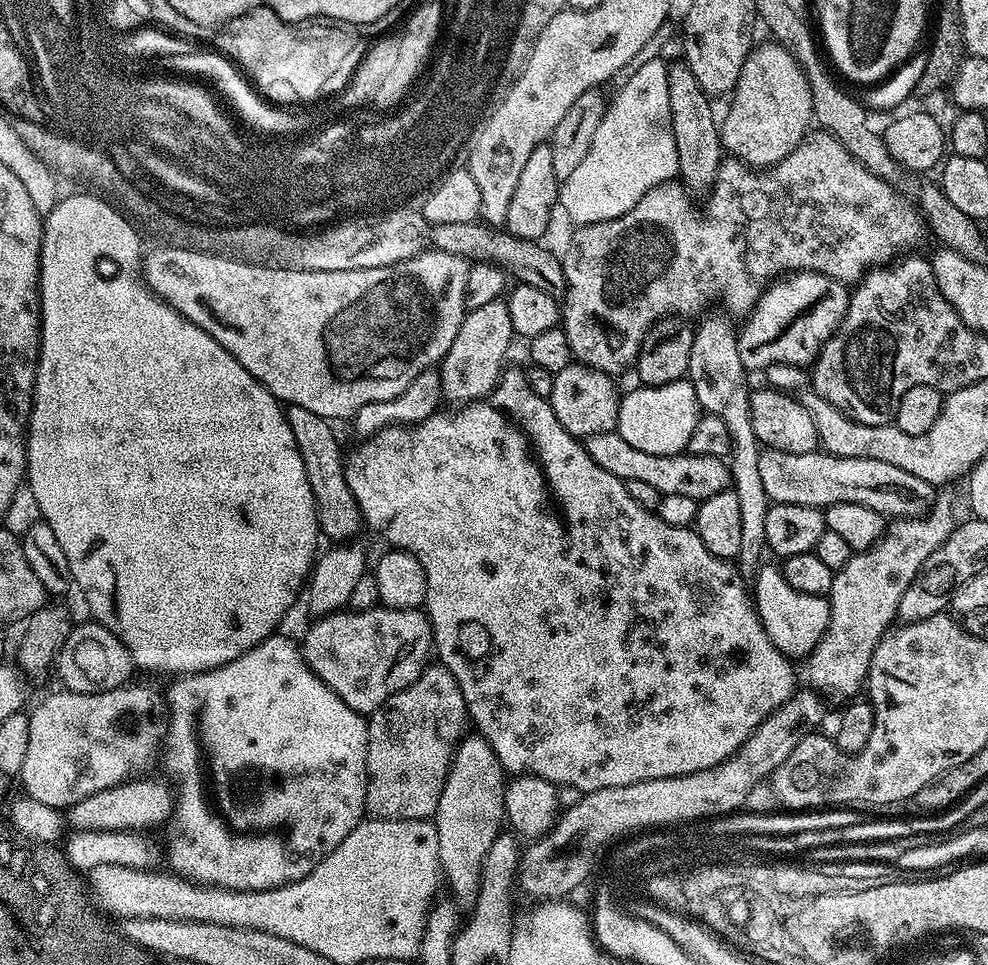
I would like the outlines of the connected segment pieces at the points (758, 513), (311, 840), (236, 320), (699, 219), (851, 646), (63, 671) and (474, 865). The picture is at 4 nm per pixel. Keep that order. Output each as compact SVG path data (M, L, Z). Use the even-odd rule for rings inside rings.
M712 318L710 320L701 319L695 327L690 346L690 366L686 379L694 386L694 394L698 394L698 402L701 409L709 416L722 418L726 422L726 428L732 435L732 454L730 457L730 471L732 474L731 487L738 494L738 507L742 513L742 539L738 546L738 554L735 563L741 577L752 578L760 571L762 561L766 556L768 543L766 542L766 514L768 513L769 499L766 494L766 486L762 486L762 477L758 474L758 458L762 451L760 439L754 434L754 426L750 418L750 398L752 392L748 388L749 369L742 366L742 358L738 358L737 331L728 324L727 319Z
M280 635L267 636L258 646L246 650L246 654L220 668L188 674L188 684L180 682L180 688L176 688L176 692L192 692L192 696L200 696L200 700L204 700L204 716L200 716L200 728L204 728L208 752L212 752L212 772L216 772L216 796L220 796L220 808L224 808L224 816L228 816L228 820L232 820L236 828L244 828L241 837L260 848L260 852L256 852L260 860L252 864L252 872L256 872L256 876L252 876L252 892L295 884L307 872L314 870L314 866L318 866L322 858L329 856L346 838L346 834L350 834L350 830L354 830L366 816L364 799L368 789L367 719L350 706L346 706L346 702L342 702L342 698L338 698L338 694L330 690L330 686L326 686L326 682L322 682L322 678L318 678L314 670L310 670L310 666L304 660L301 645L297 641L295 644L290 637ZM272 828L288 828L288 833L273 835Z
M169 246L169 248L156 248L148 257L145 255L144 276L142 280L150 291L164 300L178 314L182 314L194 326L206 330L222 350L235 358L236 363L244 367L260 387L266 389L269 396L273 396L281 405L302 406L302 410L310 410L310 414L318 414L322 418L339 422L347 418L355 417L362 406L370 406L370 402L386 402L386 398L398 398L418 374L422 374L427 368L439 365L444 355L450 350L450 342L458 334L458 326L464 321L464 291L466 290L466 274L470 267L469 261L460 256L446 254L435 250L425 250L414 258L399 260L394 266L378 266L366 270L302 270L301 268L267 268L257 264L248 264L245 260L231 260L225 256L215 256L209 252L195 252Z
M812 130L805 135L804 141L795 150L786 154L786 158L766 168L753 168L751 164L735 158L721 159L716 179L710 185L712 193L701 208L688 197L689 189L683 183L669 182L654 186L646 194L642 194L638 203L618 218L579 225L575 229L576 233L573 234L572 241L568 244L568 253L563 253L562 256L564 277L568 283L562 297L562 327L570 342L573 357L579 363L589 364L591 368L617 374L616 372L622 371L623 368L631 369L635 365L636 355L640 352L640 344L645 334L662 318L692 318L690 316L696 315L699 317L704 314L699 312L706 311L711 304L721 304L729 312L727 313L729 317L747 317L755 311L756 304L764 297L764 293L769 290L773 282L799 272L820 272L823 276L834 278L839 284L855 285L868 275L870 269L891 265L897 258L919 249L916 247L923 242L924 234L926 236L926 220L918 211L917 205L913 201L911 204L906 197L899 196L888 184L890 183L887 179L875 176L858 158L854 158L854 154L832 133Z
M937 506L928 515L914 520L893 519L887 525L883 539L875 547L853 554L850 562L846 562L846 566L835 569L832 577L832 591L826 597L830 606L828 629L818 642L816 649L803 661L802 676L803 679L804 676L808 679L807 687L811 691L821 697L829 696L832 700L844 700L843 702L855 701L859 697L856 696L859 692L861 695L868 678L870 658L874 654L876 643L893 627L892 619L897 619L902 596L914 577L919 574L926 558L929 558L930 554L946 542L953 527L952 512L943 506Z
M95 622L88 624L78 623L69 630L69 636L56 655L54 672L60 675L60 680L65 689L70 692L82 694L98 694L106 690L123 688L134 673L132 656L126 650L126 646L106 626Z
M465 735L452 753L452 764L448 768L448 777L442 786L442 798L438 798L434 817L442 880L452 891L450 900L457 909L471 910L478 898L486 854L490 854L490 846L494 846L506 824L505 787L506 773L498 762L498 754L494 754L480 735Z

